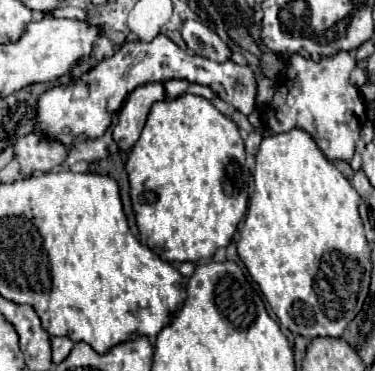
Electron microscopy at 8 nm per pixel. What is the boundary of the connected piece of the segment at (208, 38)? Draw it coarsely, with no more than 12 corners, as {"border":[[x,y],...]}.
{"border":[[184,22],[182,38],[198,56],[226,62],[232,50],[202,22]]}

